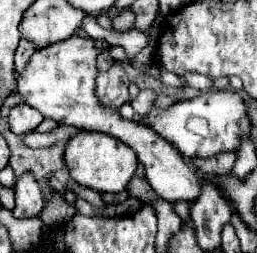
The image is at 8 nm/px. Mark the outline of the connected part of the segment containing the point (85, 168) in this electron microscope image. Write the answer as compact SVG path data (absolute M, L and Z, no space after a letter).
M81 131L67 141L65 165L69 167L71 177L79 185L95 189L99 193L119 193L119 191L127 189L139 163L137 163L135 151L129 145L125 145L123 141L119 141L117 137L111 137L107 133Z

